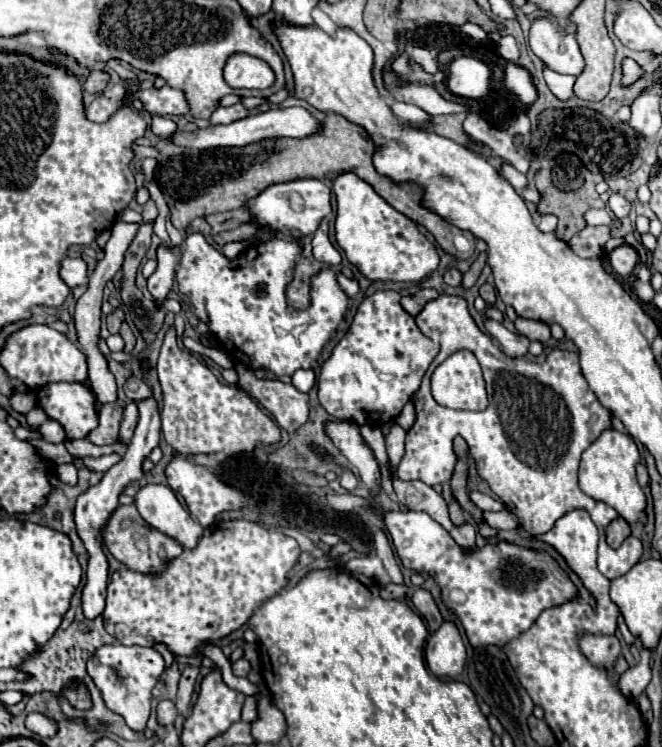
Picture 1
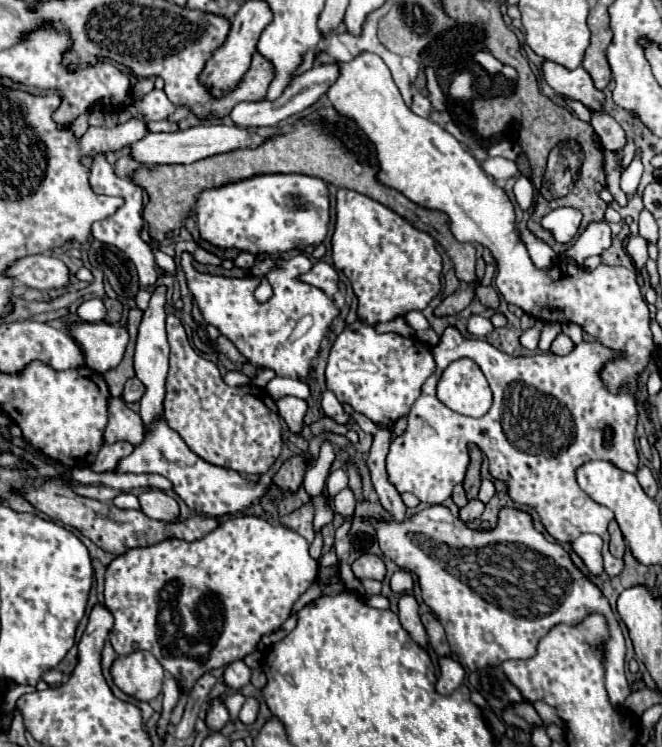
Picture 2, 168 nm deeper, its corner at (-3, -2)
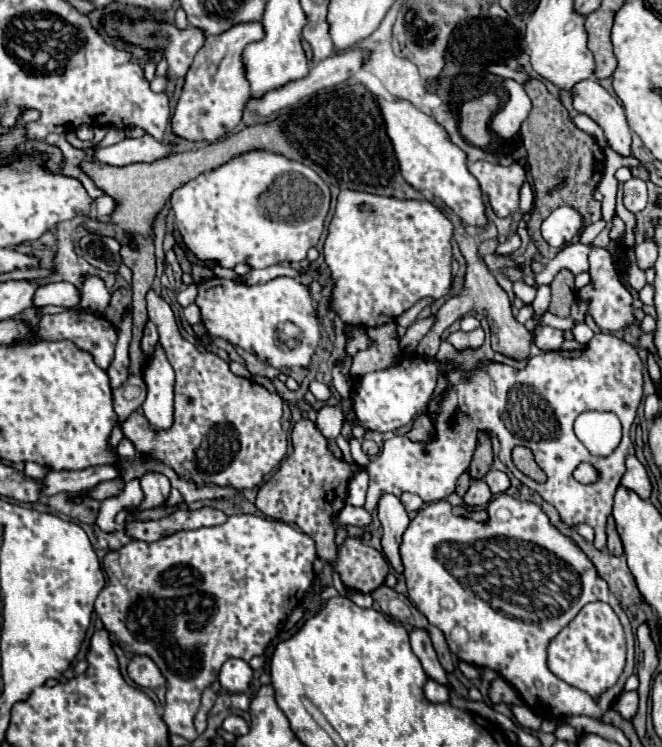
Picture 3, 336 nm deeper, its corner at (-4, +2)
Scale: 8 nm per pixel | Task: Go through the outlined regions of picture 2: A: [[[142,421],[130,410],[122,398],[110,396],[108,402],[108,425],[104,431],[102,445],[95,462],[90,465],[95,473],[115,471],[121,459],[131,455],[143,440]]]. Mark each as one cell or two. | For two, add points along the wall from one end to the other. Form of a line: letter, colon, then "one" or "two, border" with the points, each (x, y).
A: two, border (104, 445), (119, 440), (127, 440), (135, 446)

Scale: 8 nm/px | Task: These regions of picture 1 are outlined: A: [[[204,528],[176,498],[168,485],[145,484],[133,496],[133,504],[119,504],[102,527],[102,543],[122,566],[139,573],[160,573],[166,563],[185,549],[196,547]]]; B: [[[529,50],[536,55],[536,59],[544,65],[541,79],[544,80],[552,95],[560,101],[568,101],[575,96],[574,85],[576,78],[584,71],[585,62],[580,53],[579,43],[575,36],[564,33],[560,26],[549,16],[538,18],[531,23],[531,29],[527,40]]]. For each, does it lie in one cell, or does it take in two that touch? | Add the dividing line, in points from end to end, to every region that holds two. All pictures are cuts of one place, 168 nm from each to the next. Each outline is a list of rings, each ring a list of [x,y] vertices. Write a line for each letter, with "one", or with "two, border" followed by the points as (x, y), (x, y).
A: two, border (133, 504), (137, 512), (151, 526), (171, 536), (185, 548)
B: two, border (544, 68), (547, 67), (562, 74), (572, 74), (576, 77)

